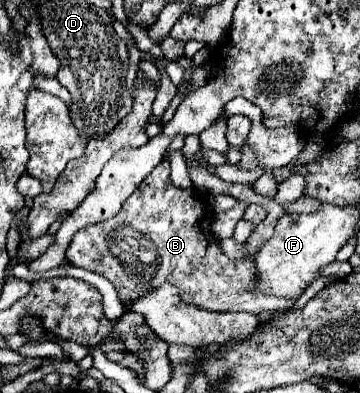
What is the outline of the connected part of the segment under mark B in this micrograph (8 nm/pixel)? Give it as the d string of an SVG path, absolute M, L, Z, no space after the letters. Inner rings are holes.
M161 160L133 196L123 202L121 212L77 232L65 256L71 264L97 274L105 268L105 272L115 278L111 282L117 286L121 300L129 298L129 294L151 290L169 278L169 282L177 282L181 296L187 302L193 302L203 310L243 310L259 314L289 308L293 302L253 294L253 262L229 260L221 252L221 242L213 238L209 230L211 216L213 210L207 198L203 198L197 190L175 188L169 180L169 160ZM159 214L167 214L167 218Z

